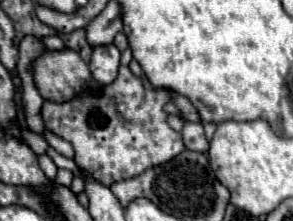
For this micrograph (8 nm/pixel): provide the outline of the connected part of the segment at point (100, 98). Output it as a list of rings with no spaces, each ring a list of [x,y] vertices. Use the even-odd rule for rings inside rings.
[[[120,67],[118,79],[102,87],[100,95],[86,91],[66,103],[46,101],[42,119],[48,131],[72,143],[78,167],[94,173],[104,185],[112,185],[114,181],[132,179],[150,167],[162,165],[186,149],[182,135],[166,123],[164,105],[168,101],[166,91],[144,89],[140,77],[128,67]]]

